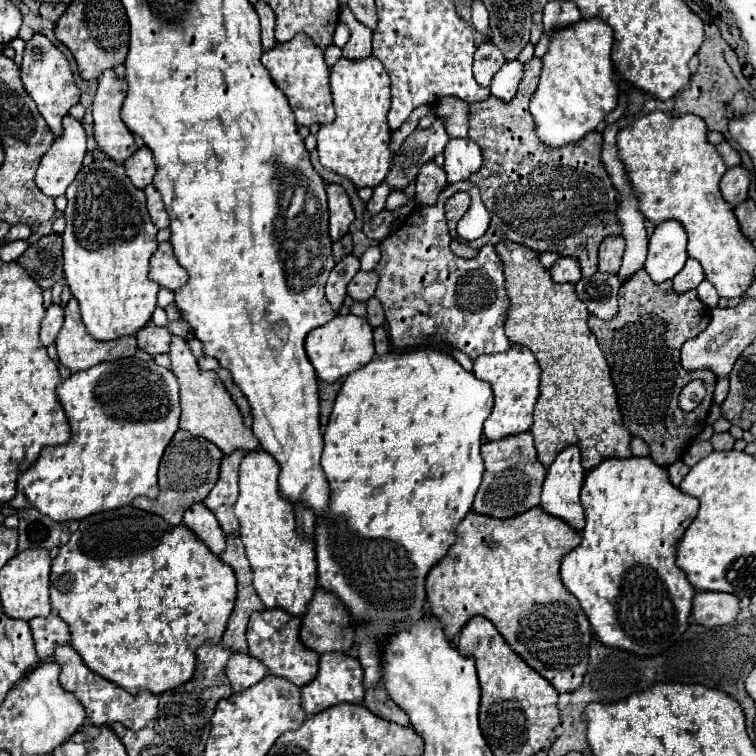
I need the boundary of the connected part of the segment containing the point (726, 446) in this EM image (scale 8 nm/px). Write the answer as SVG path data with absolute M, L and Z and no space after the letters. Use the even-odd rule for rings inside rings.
M722 432L722 434L714 434L710 438L714 450L732 450L734 448L734 438L730 436L730 432Z

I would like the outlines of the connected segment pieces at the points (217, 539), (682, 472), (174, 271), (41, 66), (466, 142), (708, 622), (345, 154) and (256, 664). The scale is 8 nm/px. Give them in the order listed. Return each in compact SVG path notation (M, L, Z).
M196 502L184 512L184 526L188 526L198 540L202 540L216 556L224 550L224 530L218 524L216 516L202 504Z
M680 460L680 462L676 462L676 464L672 464L672 466L668 466L668 474L670 474L670 482L674 484L674 486L680 486L680 482L684 480L684 476L688 474L688 466Z
M162 242L156 254L150 258L150 280L168 290L178 290L188 280L188 274L178 264L170 242Z
M36 32L24 48L24 58L22 58L22 82L24 88L28 90L28 94L32 96L32 100L36 102L40 114L44 116L44 120L48 122L48 126L52 128L52 132L56 136L62 134L62 116L68 114L68 110L80 100L80 90L72 78L72 72L68 68L68 60L66 56L40 32Z
M452 138L444 148L444 172L448 176L448 182L460 182L468 180L472 172L476 172L482 166L482 152L472 138Z
M696 592L692 600L692 618L698 624L716 628L728 624L740 612L740 600L734 594L724 592Z
M374 56L364 60L338 58L330 68L330 90L334 96L336 120L332 124L322 124L316 134L320 164L346 176L356 188L374 188L390 170L390 128L386 122L390 110L390 76L384 64Z
M232 654L226 664L226 676L234 688L234 692L242 692L262 680L268 674L268 668L250 654Z

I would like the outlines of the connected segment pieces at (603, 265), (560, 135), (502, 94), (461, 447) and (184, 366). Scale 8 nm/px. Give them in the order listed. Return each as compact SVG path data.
M606 236L600 244L598 270L602 272L618 272L620 258L624 254L624 238L622 236Z
M578 20L570 28L556 30L550 38L550 48L544 54L542 76L536 94L530 100L530 112L536 124L536 136L548 148L560 148L566 144L580 142L588 132L596 130L596 126L616 108L618 104L618 86L614 78L614 62L610 58L612 52L612 30L608 24L600 20Z
M510 60L506 62L498 72L496 76L492 78L492 84L490 84L490 92L492 96L508 102L514 98L516 90L518 90L518 84L524 76L524 64L520 60Z
M418 346L414 350L390 350L388 354L374 356L372 362L366 366L360 366L358 370L350 372L336 396L330 422L324 430L324 452L322 452L322 470L326 474L326 480L330 484L330 508L322 520L316 520L316 560L318 560L318 582L332 594L336 594L354 616L354 622L360 624L364 630L356 634L358 644L358 660L364 668L364 688L372 688L380 680L380 644L378 638L386 634L388 630L396 628L402 620L416 620L424 614L424 578L428 570L448 552L452 546L452 540L456 540L456 526L464 518L464 514L472 508L474 496L478 492L478 486L482 482L484 474L484 462L480 456L480 436L482 436L482 424L492 412L494 396L490 390L490 384L476 378L472 372L466 372L458 360L454 360L450 354L444 354L442 350L434 346Z
M172 336L168 356L170 356L170 362L172 362L170 370L180 380L180 406L182 406L180 428L188 430L194 436L202 436L202 438L210 440L224 454L230 454L236 448L242 448L246 452L258 448L256 436L252 434L250 428L244 426L240 410L232 402L228 390L224 388L224 384L220 382L216 372L206 372L206 370L198 368L198 360L192 354L188 342L184 338L180 338L180 336Z

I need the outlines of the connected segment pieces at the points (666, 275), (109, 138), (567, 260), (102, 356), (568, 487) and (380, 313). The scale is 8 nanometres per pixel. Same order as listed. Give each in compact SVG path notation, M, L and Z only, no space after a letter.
M664 220L656 226L648 242L646 272L654 282L672 280L688 260L686 254L686 230L676 220Z
M110 68L110 70L106 70L106 72L98 78L98 92L96 92L96 96L94 96L94 108L92 108L92 114L94 114L94 140L96 140L96 144L100 146L100 150L102 150L104 154L108 154L112 160L118 160L118 162L124 162L126 158L130 158L130 156L136 152L134 136L132 136L132 132L126 128L126 124L122 122L122 118L120 118L120 110L122 110L126 92L128 92L126 80L120 78L120 76Z
M562 256L558 258L558 262L554 262L554 266L550 268L550 274L552 274L552 280L554 282L572 282L576 284L580 278L582 278L582 272L580 272L580 262L572 256Z
M72 298L66 308L64 308L64 326L56 338L56 348L58 348L58 356L60 356L60 364L64 364L70 372L80 372L80 370L88 370L100 362L106 360L118 360L118 358L126 358L126 356L134 356L136 352L136 338L120 338L116 342L100 342L94 340L88 330L84 330L84 324L80 322L80 312L78 312L78 302Z
M566 446L548 466L540 502L548 514L562 518L578 532L584 528L584 510L580 506L582 482L584 468L580 464L580 450Z
M370 298L368 302L368 320L370 324L376 328L376 326L382 326L384 324L384 308L380 304L378 298Z

